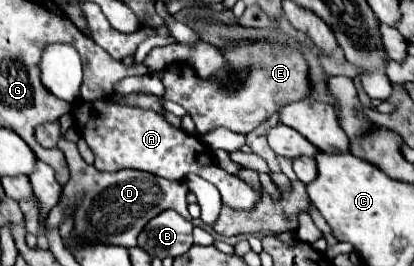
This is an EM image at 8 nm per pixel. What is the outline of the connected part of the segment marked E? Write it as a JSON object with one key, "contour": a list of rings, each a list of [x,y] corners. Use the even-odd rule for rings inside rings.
{"contour":[[[267,41],[217,49],[225,57],[227,65],[209,79],[201,79],[185,61],[173,61],[161,71],[161,81],[165,85],[163,97],[187,109],[199,135],[205,135],[215,127],[227,127],[235,133],[249,133],[285,101],[303,99],[311,93],[309,65],[301,49]]]}

